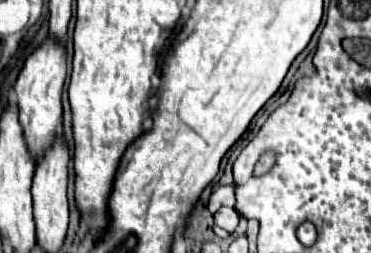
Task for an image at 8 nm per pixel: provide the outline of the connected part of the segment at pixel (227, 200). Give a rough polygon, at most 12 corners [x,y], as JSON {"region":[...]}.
{"region":[[235,184],[219,186],[209,200],[214,214],[235,206]]}

